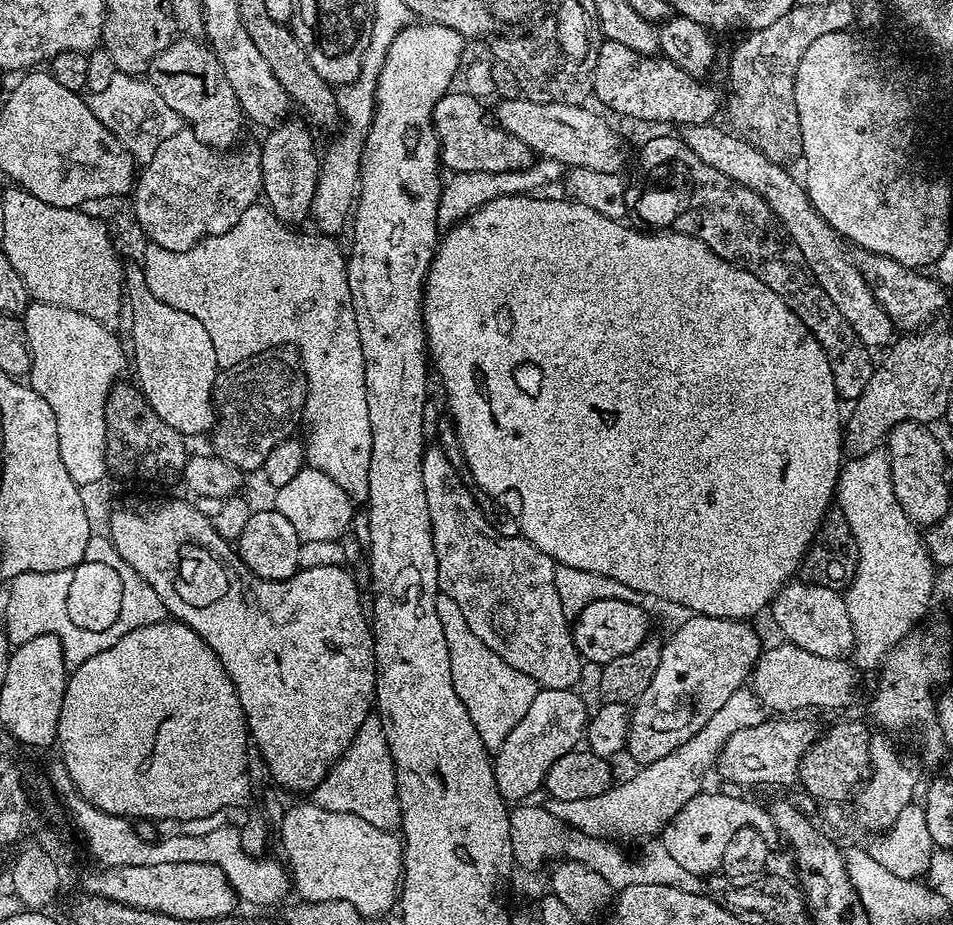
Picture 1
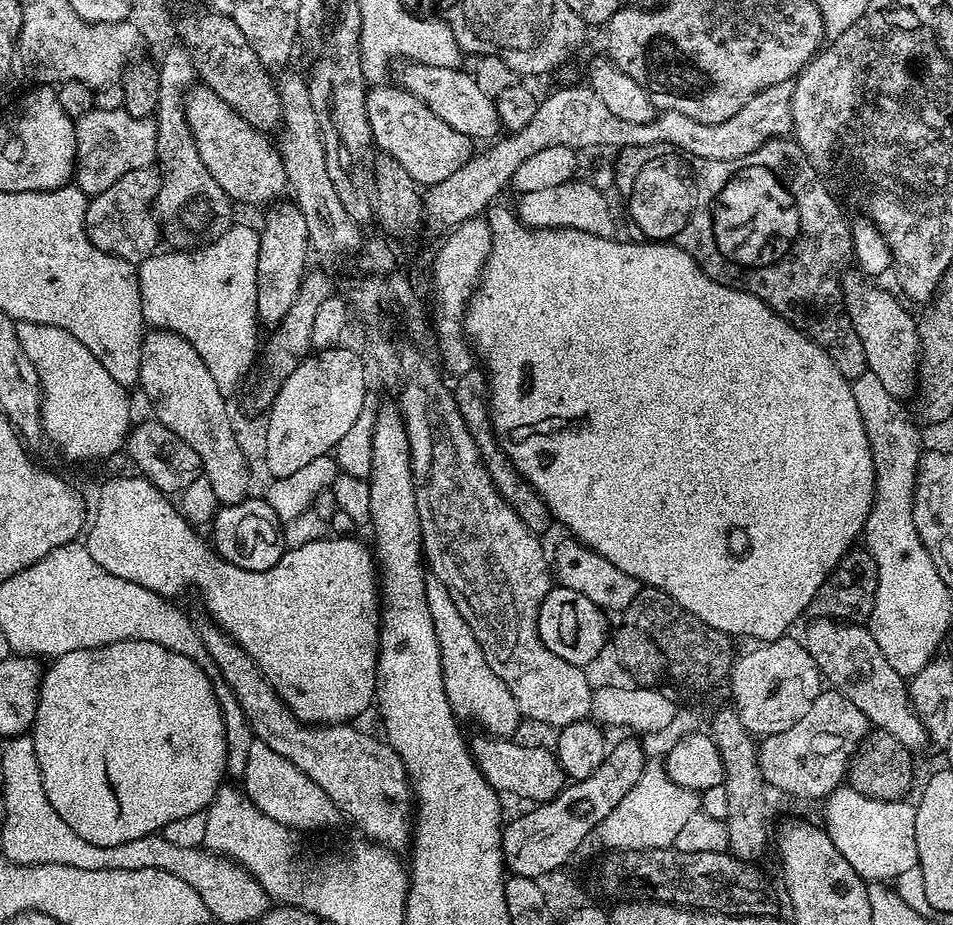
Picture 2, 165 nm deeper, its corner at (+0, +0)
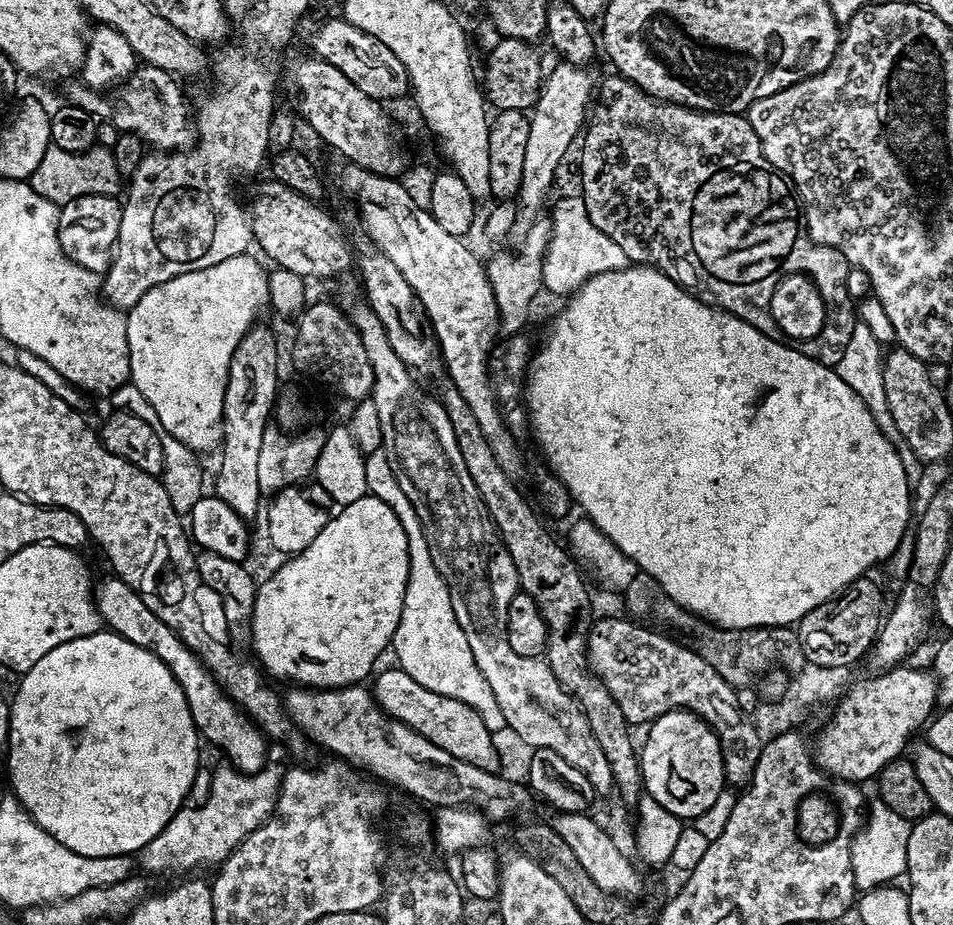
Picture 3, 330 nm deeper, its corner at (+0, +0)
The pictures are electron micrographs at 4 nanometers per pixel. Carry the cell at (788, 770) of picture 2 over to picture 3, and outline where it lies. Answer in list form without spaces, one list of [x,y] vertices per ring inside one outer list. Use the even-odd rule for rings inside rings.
[[[908,667],[889,668],[844,688],[832,717],[816,736],[816,744],[814,740],[814,759],[820,771],[853,782],[879,777],[880,771],[903,753],[908,739],[929,723],[932,708],[937,707],[936,677],[931,671]]]

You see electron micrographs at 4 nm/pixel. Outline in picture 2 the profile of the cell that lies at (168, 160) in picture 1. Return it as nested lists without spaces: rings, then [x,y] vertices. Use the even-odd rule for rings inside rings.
[[[148,165],[138,170],[122,174],[117,182],[106,186],[97,196],[88,201],[85,212],[85,229],[90,242],[95,247],[109,252],[112,256],[125,259],[126,262],[139,266],[146,258],[157,251],[158,245],[152,240],[136,240],[139,236],[148,236],[154,232],[153,204],[160,189],[160,174],[155,167]]]

